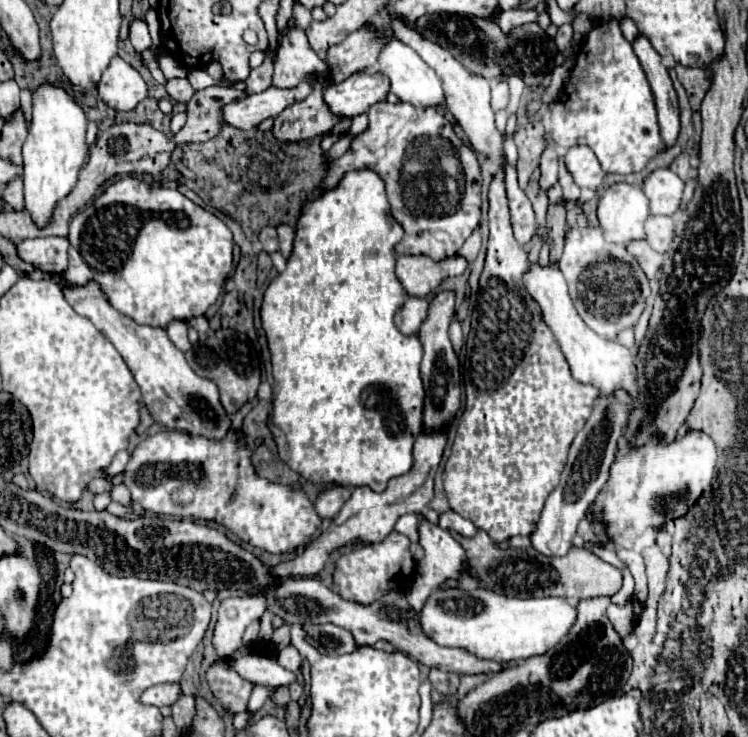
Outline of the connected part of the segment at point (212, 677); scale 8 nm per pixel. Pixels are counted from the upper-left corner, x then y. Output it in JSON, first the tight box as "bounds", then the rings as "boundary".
{"bounds":[206,660,252,714],"boundary":[[[226,660],[222,666],[220,664],[212,666],[206,678],[208,678],[212,694],[222,702],[224,708],[228,708],[234,714],[246,710],[248,698],[252,692],[252,682],[242,680],[234,670],[230,670]]]}

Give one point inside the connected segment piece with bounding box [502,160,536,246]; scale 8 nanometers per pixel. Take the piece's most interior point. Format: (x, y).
(523, 221)

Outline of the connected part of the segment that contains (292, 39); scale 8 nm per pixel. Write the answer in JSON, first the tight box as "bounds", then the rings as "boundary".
{"bounds":[272,28,326,88],"boundary":[[[300,28],[288,30],[276,52],[276,68],[272,86],[278,88],[292,88],[296,86],[306,74],[326,74],[326,64],[320,60],[316,52],[310,50],[306,34]]]}

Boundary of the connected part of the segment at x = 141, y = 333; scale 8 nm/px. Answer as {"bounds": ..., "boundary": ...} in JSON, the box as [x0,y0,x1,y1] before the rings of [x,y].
{"bounds":[64,282,230,440],"boundary":[[[88,282],[84,286],[70,284],[64,290],[66,302],[84,318],[92,320],[98,330],[114,344],[114,348],[124,358],[126,366],[130,368],[134,380],[138,382],[144,406],[152,414],[152,418],[166,426],[168,430],[184,430],[190,434],[210,436],[220,440],[228,428],[230,418],[226,416],[220,400],[218,400],[218,388],[212,380],[204,380],[194,374],[194,370],[188,366],[184,352],[180,352],[174,342],[168,338],[164,328],[138,324],[126,314],[112,308],[110,300],[104,296],[100,284]]]}

